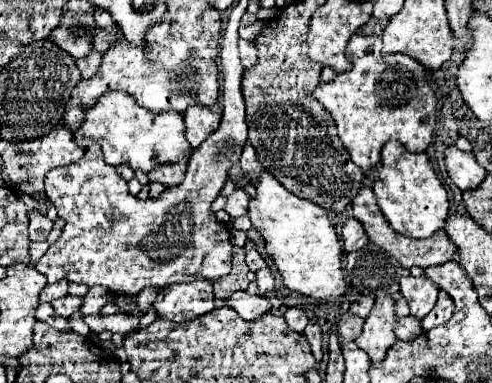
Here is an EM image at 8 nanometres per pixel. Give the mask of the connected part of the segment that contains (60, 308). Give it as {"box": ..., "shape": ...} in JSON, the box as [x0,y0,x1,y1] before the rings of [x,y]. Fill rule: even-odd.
{"box":[52,295,82,317],"shape":[[[66,295],[66,297],[52,303],[54,311],[62,317],[70,317],[72,313],[76,313],[80,309],[80,305],[82,305],[82,297],[72,297],[72,295]]]}

